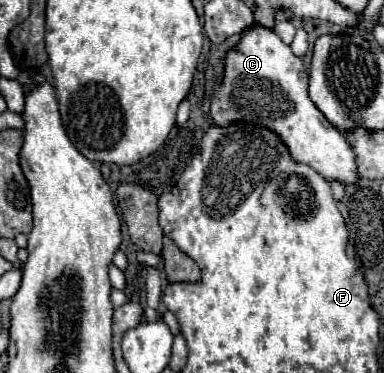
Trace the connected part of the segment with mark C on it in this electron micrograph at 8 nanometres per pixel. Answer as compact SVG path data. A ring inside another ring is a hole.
M254 24L248 30L244 30L240 40L224 54L222 62L224 62L224 72L220 80L214 82L214 94L210 96L210 118L216 126L226 128L236 122L246 122L252 126L268 128L284 142L294 162L308 164L328 180L340 180L348 184L354 184L358 180L356 158L354 158L354 152L350 150L350 144L346 142L346 136L338 128L334 128L324 118L324 114L316 108L316 104L310 100L308 74L304 70L302 60L294 56L290 46L286 46L270 28Z

